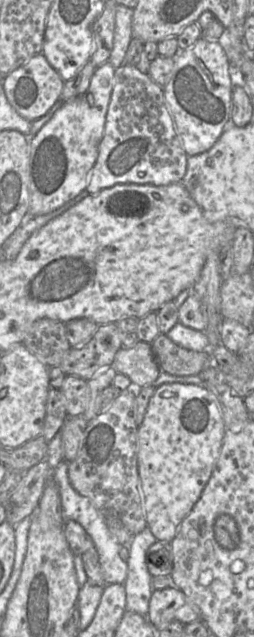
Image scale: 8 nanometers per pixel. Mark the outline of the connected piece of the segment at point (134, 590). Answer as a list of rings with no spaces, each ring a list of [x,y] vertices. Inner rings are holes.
[[[148,527],[133,536],[128,544],[127,577],[123,584],[126,592],[126,611],[144,617],[149,611],[149,601],[154,591],[152,576],[146,564],[146,551],[157,539]]]

